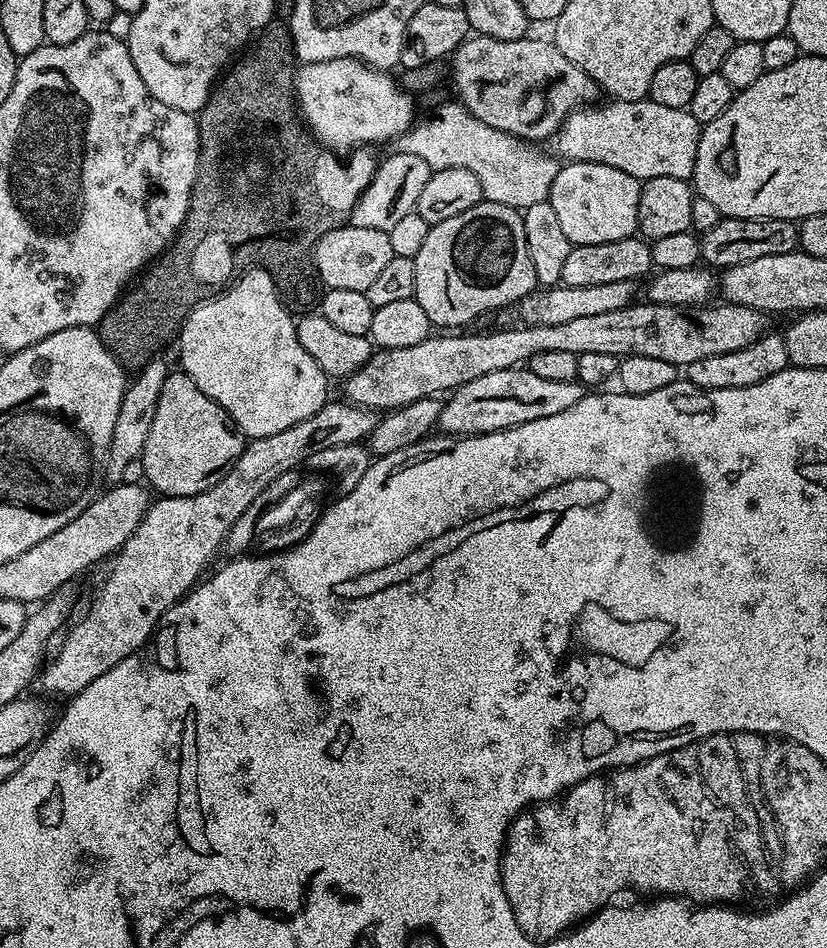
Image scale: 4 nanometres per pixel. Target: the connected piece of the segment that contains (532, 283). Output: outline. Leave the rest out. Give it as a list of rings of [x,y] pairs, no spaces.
[[[481,202],[470,206],[470,210],[462,210],[462,214],[454,214],[454,218],[446,218],[446,222],[438,222],[431,225],[426,234],[426,242],[422,242],[422,250],[418,250],[415,256],[414,282],[416,283],[416,294],[414,299],[422,306],[426,318],[432,326],[440,330],[460,330],[463,324],[492,312],[495,308],[508,308],[519,305],[522,298],[526,298],[532,292],[537,291],[536,275],[534,274],[534,262],[530,262],[530,250],[526,250],[526,230],[524,229],[524,217],[519,211],[505,204],[489,204]]]

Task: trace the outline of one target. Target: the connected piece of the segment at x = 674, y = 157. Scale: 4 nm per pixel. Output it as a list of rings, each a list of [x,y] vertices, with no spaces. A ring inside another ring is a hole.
[[[647,98],[608,103],[612,104],[597,103],[569,112],[554,136],[557,157],[614,166],[641,182],[650,178],[691,181],[702,125],[690,113],[674,106],[658,106]]]

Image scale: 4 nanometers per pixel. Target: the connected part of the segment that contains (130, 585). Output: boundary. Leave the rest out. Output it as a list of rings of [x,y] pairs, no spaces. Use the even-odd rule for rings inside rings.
[[[340,398],[335,400],[324,404],[322,410],[318,410],[318,414],[310,414],[310,418],[302,418],[302,422],[294,422],[294,426],[286,430],[278,430],[278,434],[266,434],[249,439],[234,466],[230,466],[228,473],[218,478],[218,482],[214,482],[210,490],[202,490],[202,494],[160,496],[153,499],[148,505],[147,514],[134,530],[132,537],[120,547],[115,556],[111,557],[104,581],[101,582],[100,588],[92,592],[88,613],[76,625],[73,623],[67,629],[68,637],[61,642],[56,657],[53,660],[51,657],[43,665],[38,676],[38,684],[52,696],[71,698],[77,696],[86,686],[90,686],[94,678],[118,666],[122,658],[134,654],[152,637],[153,632],[163,621],[166,610],[173,608],[196,587],[204,574],[202,573],[204,567],[215,558],[216,551],[227,541],[230,526],[234,526],[234,522],[242,518],[246,506],[250,506],[250,502],[254,502],[254,498],[258,498],[258,494],[262,494],[262,490],[266,490],[266,486],[270,486],[274,478],[307,465],[310,454],[318,454],[318,450],[367,441],[376,428],[377,413],[371,408],[359,408],[357,404],[347,403]]]

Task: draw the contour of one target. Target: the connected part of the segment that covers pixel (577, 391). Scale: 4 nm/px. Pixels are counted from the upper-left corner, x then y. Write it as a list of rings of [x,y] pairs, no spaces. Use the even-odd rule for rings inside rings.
[[[526,366],[510,370],[494,370],[494,374],[482,374],[482,378],[474,378],[474,382],[466,382],[466,386],[457,388],[447,397],[446,403],[440,409],[438,428],[441,433],[449,436],[477,436],[490,434],[498,430],[506,430],[518,426],[522,422],[534,422],[534,418],[550,418],[550,414],[562,414],[562,410],[570,410],[586,394],[585,385],[579,380],[554,382],[547,378],[538,378]]]

